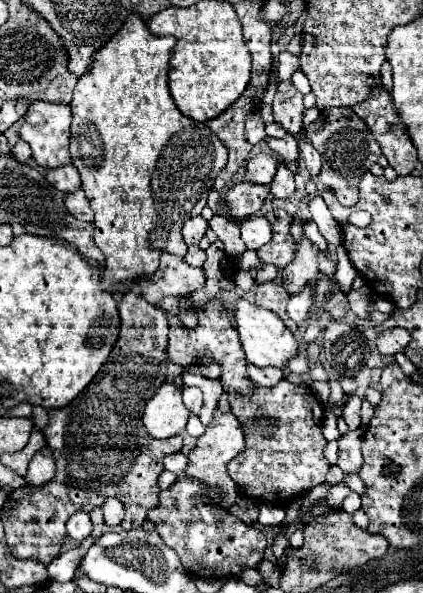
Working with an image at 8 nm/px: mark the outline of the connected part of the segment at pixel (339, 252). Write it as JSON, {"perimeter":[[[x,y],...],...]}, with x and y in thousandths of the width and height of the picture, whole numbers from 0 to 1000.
{"perimeter":[[[809,415],[794,418],[794,435],[799,435],[799,449],[794,449],[794,465],[790,469],[799,472],[804,489],[809,492],[823,492],[832,486],[832,472],[842,469],[846,459],[837,455],[837,449],[823,438],[823,428],[818,428],[818,422]]]}

